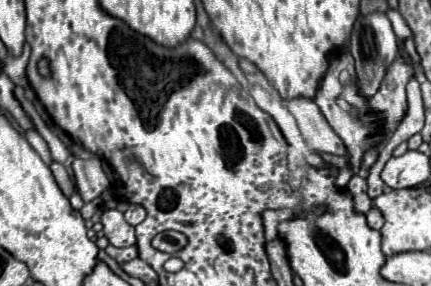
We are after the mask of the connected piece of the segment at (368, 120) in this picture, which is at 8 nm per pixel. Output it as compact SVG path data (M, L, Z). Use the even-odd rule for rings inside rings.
M342 49L336 51L330 59L330 69L326 73L326 77L320 83L318 95L316 95L316 105L320 107L320 111L324 113L326 121L330 123L330 127L340 135L340 139L344 141L348 155L352 157L364 157L364 153L370 147L382 145L386 141L388 135L392 135L392 131L396 131L396 127L400 125L400 119L404 119L406 111L408 111L408 103L406 103L406 83L410 81L410 77L414 75L414 67L406 65L400 57L396 57L396 61L388 67L386 75L384 75L384 83L380 85L380 91L376 91L376 95L366 97L360 95L360 89L356 87L356 79L352 79L352 83L348 83L346 87L340 85L338 75L342 69L348 69L350 73L354 73L354 59L348 51Z

